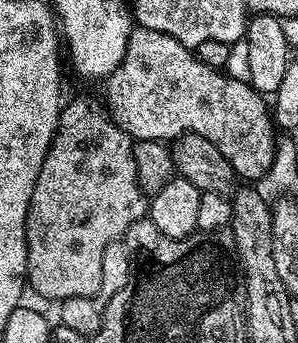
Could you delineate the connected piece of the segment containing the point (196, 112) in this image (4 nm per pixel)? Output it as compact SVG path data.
M136 26L132 30L121 65L117 65L117 69L102 80L101 87L101 99L108 115L132 140L174 141L181 135L200 135L221 149L221 157L229 161L236 176L243 181L261 179L274 163L277 128L268 100L255 91L248 81L235 80L226 70L205 65L192 48L165 33L157 33L157 29Z

